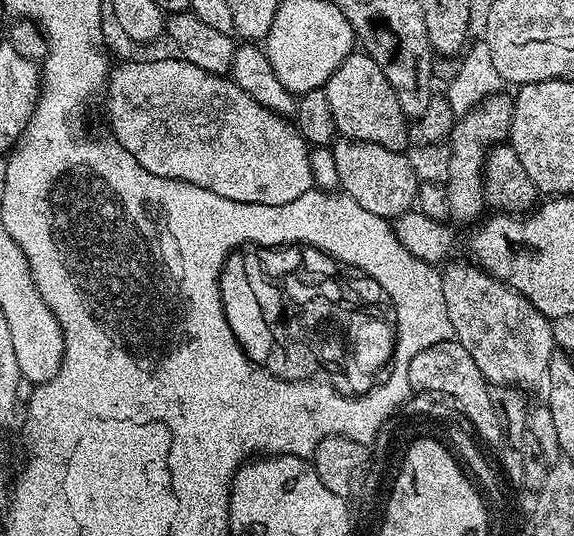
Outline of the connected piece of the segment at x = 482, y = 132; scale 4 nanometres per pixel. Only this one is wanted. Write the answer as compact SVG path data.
M498 93L488 96L474 110L462 116L450 131L450 155L445 188L452 220L460 219L461 222L467 223L470 219L476 218L475 220L478 220L484 214L483 163L487 159L488 150L495 144L504 142L511 133L511 104L513 99L510 94L505 94Z

